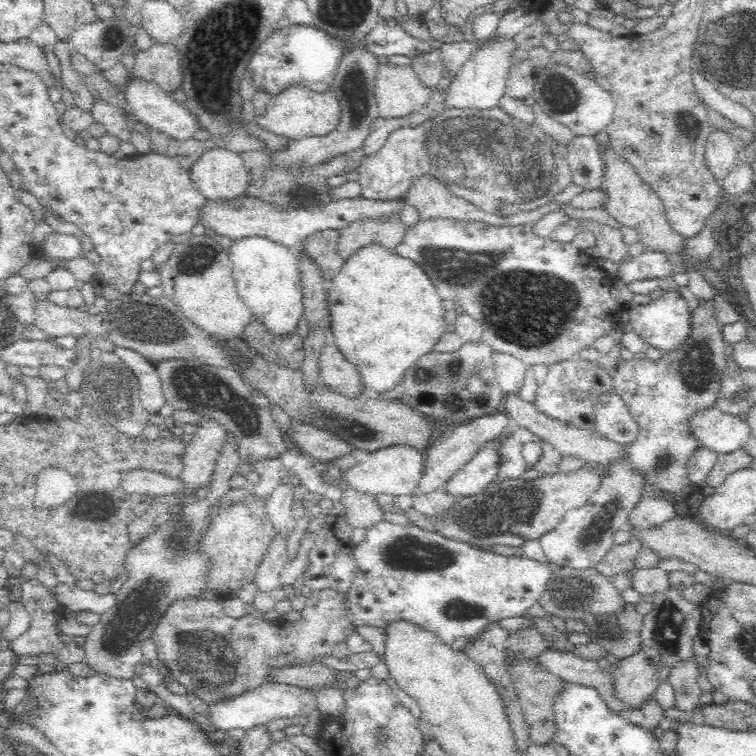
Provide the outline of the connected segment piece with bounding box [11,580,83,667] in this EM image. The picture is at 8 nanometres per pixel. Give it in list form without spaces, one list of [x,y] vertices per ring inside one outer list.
[[[38,580],[23,581],[22,583],[22,606],[29,612],[30,626],[24,634],[11,641],[12,650],[18,654],[24,655],[42,655],[50,654],[50,652],[60,660],[62,667],[74,662],[83,662],[82,647],[79,647],[74,642],[69,644],[61,643],[60,633],[56,622],[62,614],[62,610],[58,608],[59,603],[54,597],[50,597],[46,587]]]

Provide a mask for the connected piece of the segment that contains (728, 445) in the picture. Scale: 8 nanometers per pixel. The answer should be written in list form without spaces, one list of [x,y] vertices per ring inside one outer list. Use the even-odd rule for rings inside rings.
[[[713,404],[692,412],[688,418],[688,430],[698,447],[705,447],[717,454],[739,450],[742,442],[751,436],[744,422],[724,414]]]

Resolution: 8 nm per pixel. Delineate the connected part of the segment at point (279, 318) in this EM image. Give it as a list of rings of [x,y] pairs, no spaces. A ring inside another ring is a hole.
[[[250,237],[233,241],[228,253],[238,294],[244,301],[250,314],[252,314],[252,317],[260,321],[262,328],[266,329],[266,332],[270,333],[270,336],[274,337],[275,340],[285,340],[285,338],[293,337],[296,334],[295,330],[298,328],[298,322],[302,319],[305,309],[299,271],[301,261],[296,250],[286,248],[268,239]]]

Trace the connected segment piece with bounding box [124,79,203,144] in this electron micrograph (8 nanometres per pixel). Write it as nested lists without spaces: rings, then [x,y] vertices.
[[[130,79],[124,87],[129,105],[144,123],[154,127],[159,132],[160,137],[170,137],[176,144],[192,139],[192,136],[203,128],[201,119],[188,110],[183,103],[179,103],[168,96],[160,87],[153,82]]]

